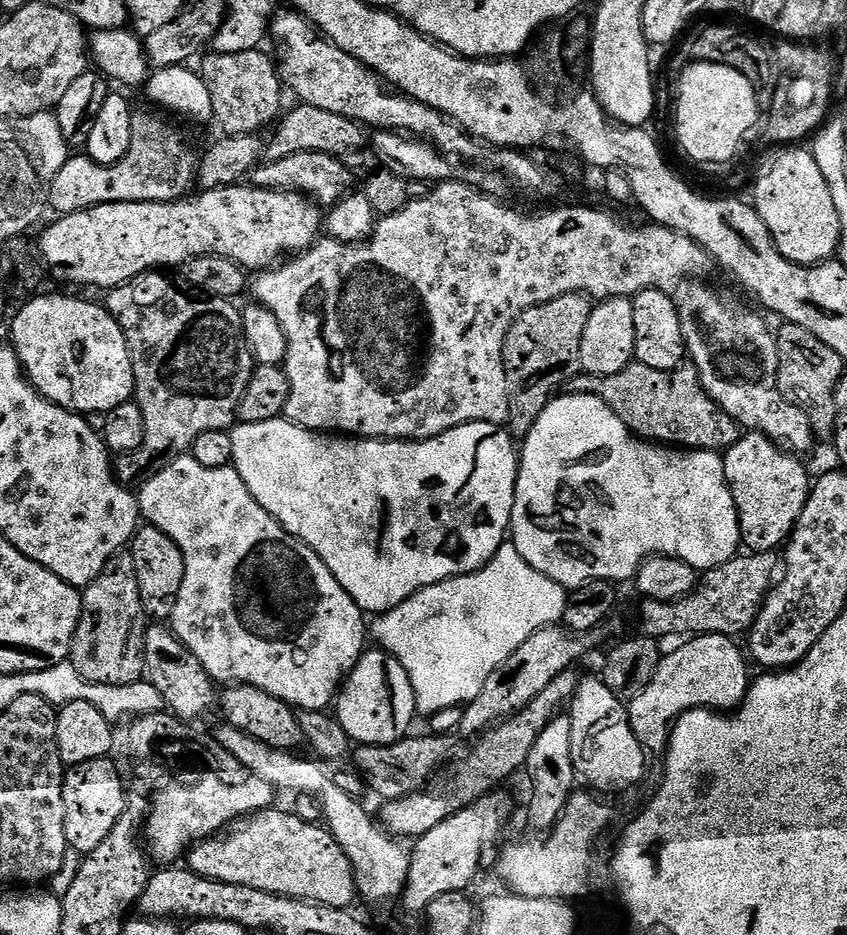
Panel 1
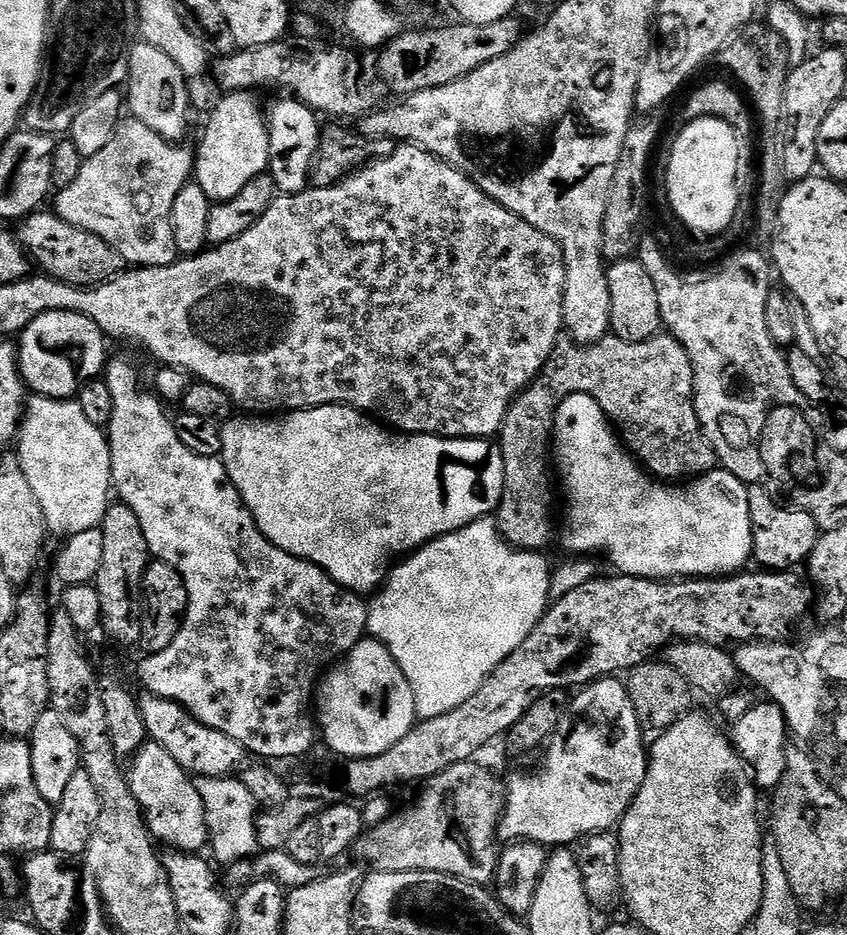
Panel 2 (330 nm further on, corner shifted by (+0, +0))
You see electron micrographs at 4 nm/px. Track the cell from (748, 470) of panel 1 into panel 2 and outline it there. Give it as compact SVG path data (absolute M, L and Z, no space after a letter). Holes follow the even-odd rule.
M757 484L748 489L748 501L750 502L750 522L752 523L752 560L761 569L773 572L786 572L796 570L807 561L808 555L814 550L814 546L820 541L822 529L816 525L810 514L801 512L791 506L785 506L777 497L771 496L766 489Z

